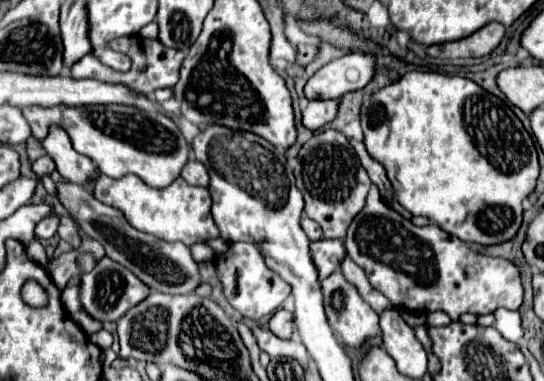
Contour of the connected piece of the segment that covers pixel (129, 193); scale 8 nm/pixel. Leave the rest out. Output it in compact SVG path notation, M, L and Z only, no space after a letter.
M129 174L119 180L109 176L99 176L95 184L95 196L99 202L121 210L127 222L139 232L153 234L167 242L183 242L187 246L205 242L207 238L219 238L219 230L211 216L211 194L207 188L189 186L183 178L175 180L167 188L151 188L145 186L137 176Z

